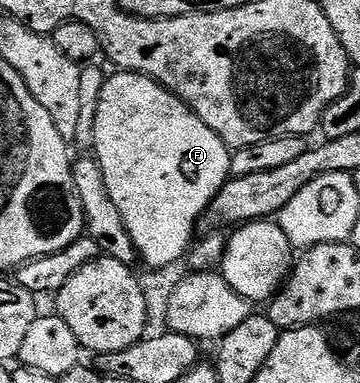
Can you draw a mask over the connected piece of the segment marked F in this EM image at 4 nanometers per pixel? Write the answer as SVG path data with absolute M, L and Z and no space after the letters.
M117 71L106 76L105 85L99 95L95 111L95 131L92 152L103 171L107 191L123 215L129 237L137 256L146 261L150 270L159 270L169 263L182 259L188 254L199 222L205 216L209 202L225 186L231 174L229 146L193 114L169 89L164 89L157 81L132 71Z

